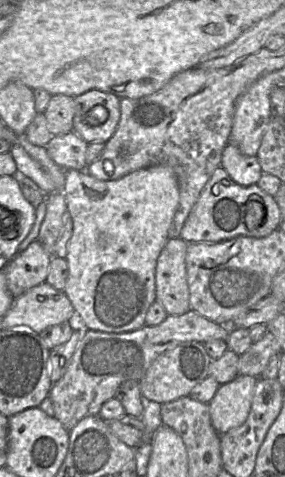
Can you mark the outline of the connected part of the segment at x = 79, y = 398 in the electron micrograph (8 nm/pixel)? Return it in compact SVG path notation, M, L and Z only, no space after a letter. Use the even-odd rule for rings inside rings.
M193 310L183 315L168 315L159 325L144 325L130 332L109 333L84 329L67 371L50 389L48 396L53 404L54 417L70 431L81 419L99 415L103 403L115 398L123 382L140 381L153 361L163 352L184 342L225 341L230 330Z

